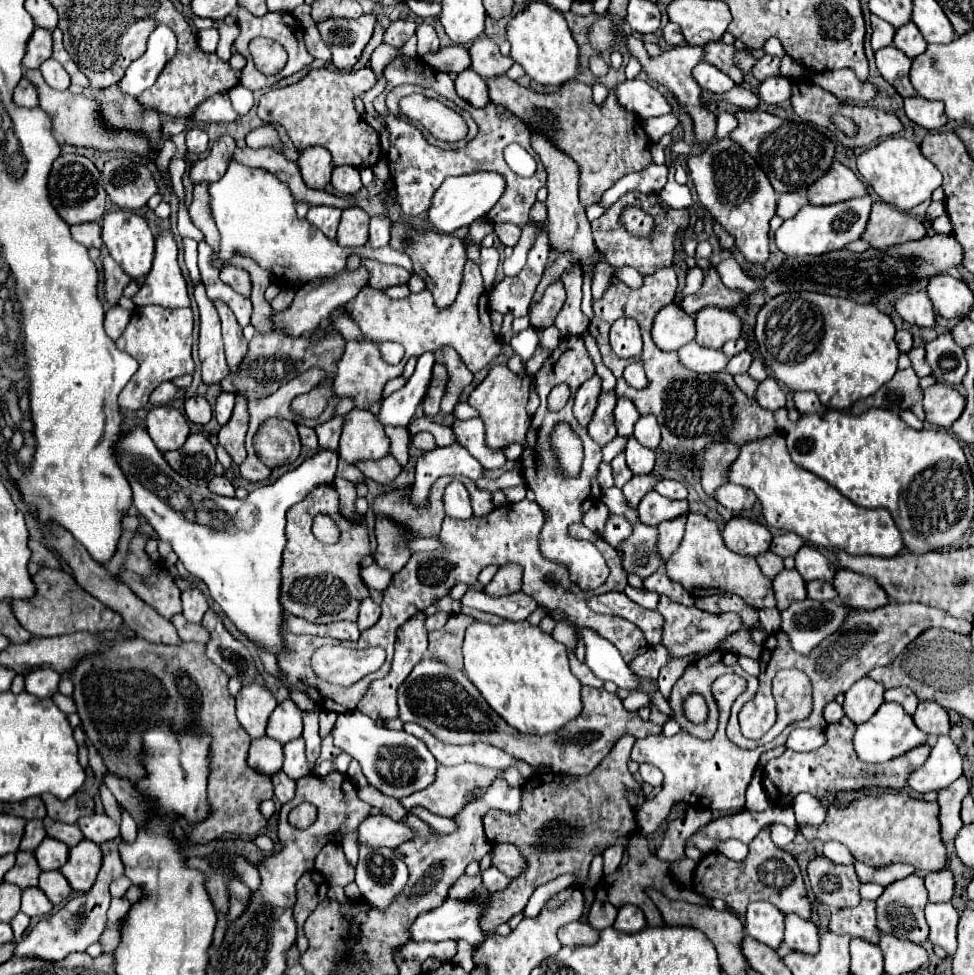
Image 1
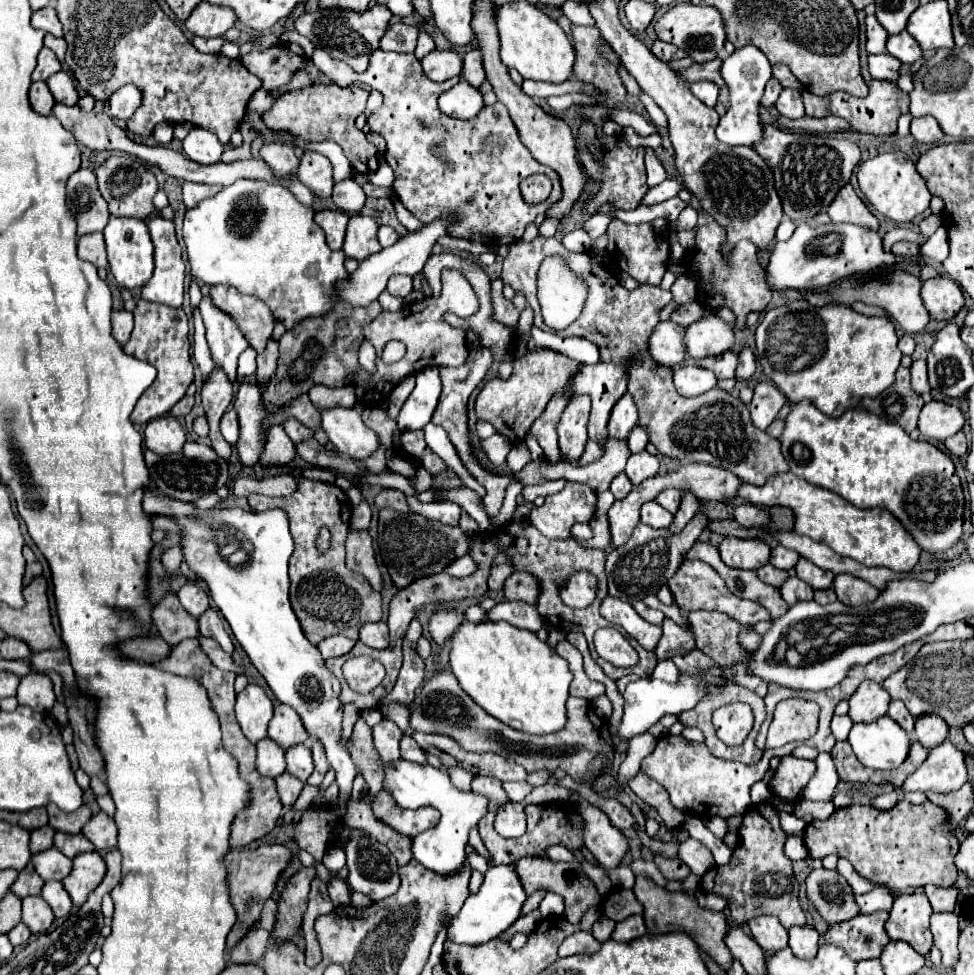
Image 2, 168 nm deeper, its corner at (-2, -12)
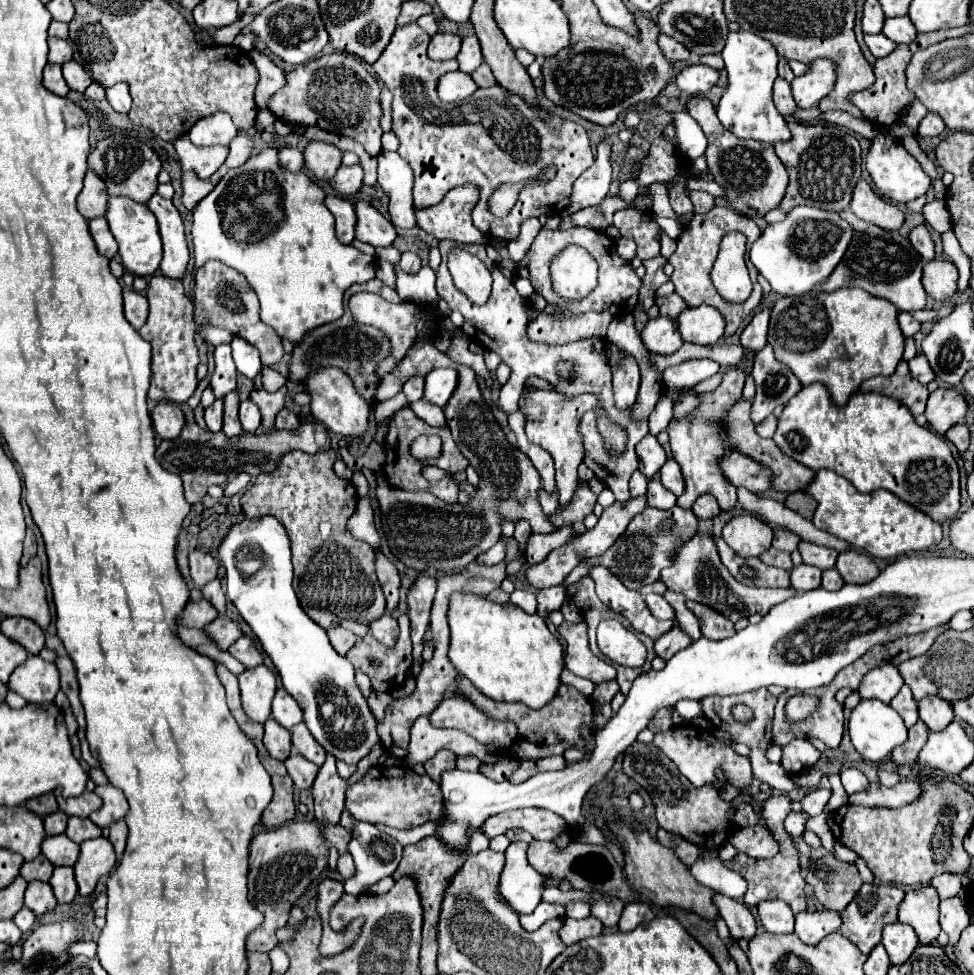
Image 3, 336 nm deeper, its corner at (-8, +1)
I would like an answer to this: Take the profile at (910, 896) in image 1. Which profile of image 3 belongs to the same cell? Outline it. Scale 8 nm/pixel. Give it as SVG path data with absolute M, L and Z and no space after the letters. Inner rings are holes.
M928 884L906 892L898 908L898 920L916 930L920 944L932 944L942 930L938 922L938 904L938 892L934 892L934 888Z

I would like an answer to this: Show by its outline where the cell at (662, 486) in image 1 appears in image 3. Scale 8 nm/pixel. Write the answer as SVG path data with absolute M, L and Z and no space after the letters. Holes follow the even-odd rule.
M668 460L662 466L658 480L664 484L664 488L668 488L676 496L680 496L684 492L684 478L682 478L682 472L680 472L680 466L676 460Z

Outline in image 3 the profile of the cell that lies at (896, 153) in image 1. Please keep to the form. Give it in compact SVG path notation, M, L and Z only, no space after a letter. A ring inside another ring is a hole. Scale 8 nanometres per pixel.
M876 136L874 138L870 152L866 156L866 168L872 176L878 192L882 192L888 200L898 202L898 204L906 204L906 202L922 196L922 194L926 194L930 184L932 184L930 176L926 176L926 172L914 160L914 156L910 156L910 152L900 142L892 140L890 136Z

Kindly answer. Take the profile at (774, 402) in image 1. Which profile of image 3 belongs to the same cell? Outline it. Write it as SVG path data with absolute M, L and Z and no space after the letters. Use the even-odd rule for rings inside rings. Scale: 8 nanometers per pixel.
M764 346L754 356L752 376L756 380L756 396L752 402L752 422L758 424L780 404L786 404L800 392L798 378L774 358L770 346Z

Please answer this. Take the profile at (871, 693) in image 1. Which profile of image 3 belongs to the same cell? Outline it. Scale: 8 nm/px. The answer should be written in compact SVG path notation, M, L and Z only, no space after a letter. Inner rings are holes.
M882 664L882 666L872 668L864 676L858 692L860 692L860 698L866 698L866 700L878 698L888 704L898 694L902 684L904 684L904 680L902 680L898 668L890 666L890 664Z

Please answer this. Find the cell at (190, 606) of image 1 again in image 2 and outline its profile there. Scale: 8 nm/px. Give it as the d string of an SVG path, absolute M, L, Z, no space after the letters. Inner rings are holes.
M188 581L186 585L182 585L176 595L178 595L180 603L184 605L184 609L186 609L188 613L192 613L196 619L198 619L198 615L204 613L204 611L208 609L208 605L210 605L206 591L204 591L198 583L194 583L194 581Z

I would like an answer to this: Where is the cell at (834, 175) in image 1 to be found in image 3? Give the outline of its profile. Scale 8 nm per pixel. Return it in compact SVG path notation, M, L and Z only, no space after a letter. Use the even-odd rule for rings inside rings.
M862 178L858 180L858 184L852 192L850 208L860 220L882 226L886 230L898 230L904 222L902 210L898 210L896 206L892 206L892 204L884 202L882 198L878 198L874 194L874 190L870 188L870 184Z

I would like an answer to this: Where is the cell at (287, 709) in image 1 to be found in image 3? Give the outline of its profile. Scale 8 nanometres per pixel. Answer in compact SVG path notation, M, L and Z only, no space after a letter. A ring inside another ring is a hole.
M280 688L274 696L272 718L278 724L282 724L286 730L290 730L294 724L302 722L302 710L298 708L298 702L284 688Z

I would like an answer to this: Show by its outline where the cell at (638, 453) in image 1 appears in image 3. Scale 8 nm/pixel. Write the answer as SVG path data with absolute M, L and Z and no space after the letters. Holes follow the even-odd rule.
M646 436L644 440L640 440L636 444L636 454L638 454L638 462L640 462L640 472L650 480L658 474L658 470L664 466L666 462L666 454L664 448L658 444L656 436Z

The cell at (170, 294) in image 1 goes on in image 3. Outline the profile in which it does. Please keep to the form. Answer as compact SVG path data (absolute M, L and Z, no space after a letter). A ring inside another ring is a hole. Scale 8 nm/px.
M154 194L148 202L148 208L154 212L160 236L164 244L164 256L160 262L162 276L170 276L174 280L182 280L188 266L188 244L184 238L184 224L178 208L172 200L164 200L160 194Z

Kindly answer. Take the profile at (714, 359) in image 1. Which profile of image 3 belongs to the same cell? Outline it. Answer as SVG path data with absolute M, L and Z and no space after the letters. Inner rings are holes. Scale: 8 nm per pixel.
M688 360L662 372L662 382L670 388L694 388L698 382L714 376L718 368L714 360Z

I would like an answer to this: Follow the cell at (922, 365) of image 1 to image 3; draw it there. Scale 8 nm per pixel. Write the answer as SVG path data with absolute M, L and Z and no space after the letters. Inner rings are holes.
M922 354L914 356L914 358L908 362L908 366L910 366L912 376L914 376L918 382L928 384L928 382L932 382L932 380L934 380L934 372L932 372L932 368L930 368L930 364L928 364L926 356L922 356Z

